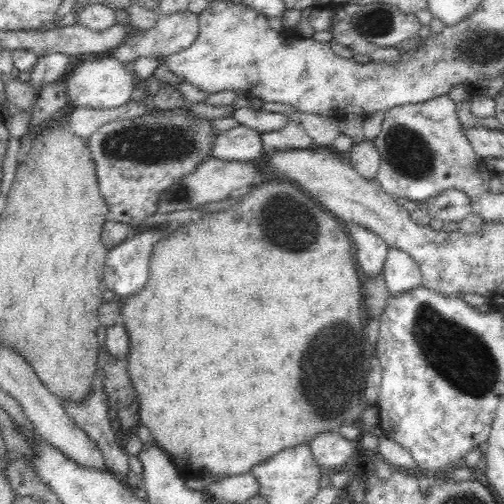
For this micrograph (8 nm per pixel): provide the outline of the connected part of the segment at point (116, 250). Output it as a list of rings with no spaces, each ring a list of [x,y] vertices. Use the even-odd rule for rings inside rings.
[[[140,230],[111,248],[106,255],[103,284],[121,297],[134,296],[149,275],[148,264],[155,244],[170,230]]]

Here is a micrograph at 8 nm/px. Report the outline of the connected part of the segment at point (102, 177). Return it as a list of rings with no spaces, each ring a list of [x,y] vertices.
[[[170,108],[166,112],[146,113],[133,119],[119,118],[104,123],[88,140],[92,162],[96,165],[96,178],[102,197],[108,205],[107,221],[121,222],[130,226],[144,220],[158,210],[160,192],[165,192],[174,181],[188,176],[198,164],[210,157],[218,132],[207,119],[198,118],[190,108]]]

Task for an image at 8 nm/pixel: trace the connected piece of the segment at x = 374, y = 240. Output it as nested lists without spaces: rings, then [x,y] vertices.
[[[346,222],[344,226],[354,245],[354,257],[361,276],[374,278],[381,274],[389,246],[379,236],[357,224]]]

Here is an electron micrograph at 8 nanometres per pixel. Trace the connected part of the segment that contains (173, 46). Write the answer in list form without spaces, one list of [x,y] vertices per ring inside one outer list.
[[[186,9],[175,13],[160,13],[152,28],[140,31],[132,29],[127,37],[115,48],[112,49],[114,56],[120,64],[136,60],[140,56],[148,58],[166,58],[176,52],[188,48],[198,38],[199,16]]]

